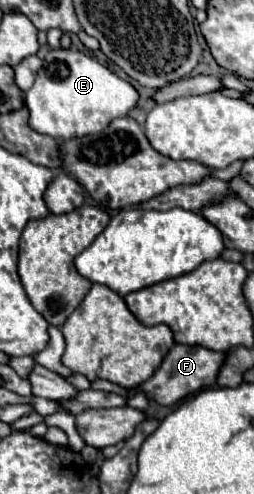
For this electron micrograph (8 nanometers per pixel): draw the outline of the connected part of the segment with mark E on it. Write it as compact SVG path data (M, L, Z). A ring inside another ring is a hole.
M73 48L49 50L35 84L25 92L29 126L39 134L63 140L81 138L107 128L113 118L125 116L137 100L139 94L127 80L121 80L107 66Z

